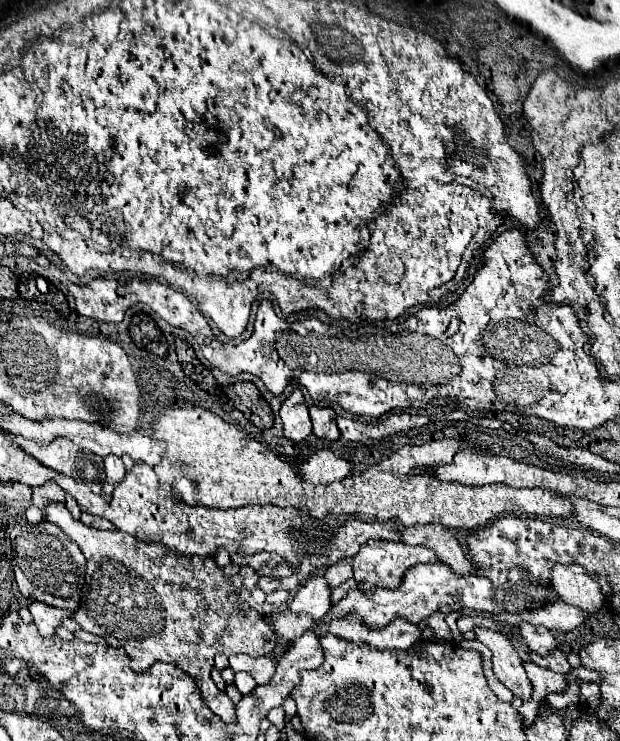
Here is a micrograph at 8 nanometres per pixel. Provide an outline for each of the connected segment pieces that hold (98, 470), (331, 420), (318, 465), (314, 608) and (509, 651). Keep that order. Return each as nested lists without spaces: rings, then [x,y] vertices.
[[[4,432],[14,444],[20,444],[26,454],[36,458],[46,468],[68,474],[74,480],[80,480],[92,488],[92,492],[102,494],[102,480],[104,480],[104,458],[96,456],[94,452],[84,452],[80,446],[76,446],[68,438],[54,438],[48,444],[36,444],[32,440],[26,440],[24,436],[14,436],[10,432]]]
[[[310,406],[310,418],[312,418],[312,424],[314,424],[314,434],[318,438],[328,438],[328,440],[340,438],[338,426],[336,426],[336,412],[332,408]]]
[[[318,450],[314,456],[308,458],[308,462],[298,466],[300,474],[306,476],[308,482],[314,484],[330,484],[334,480],[342,480],[350,476],[352,462],[332,450]]]
[[[314,576],[302,586],[294,598],[290,600],[290,610],[300,616],[310,616],[310,618],[322,618],[330,608],[330,588],[324,584],[322,576]]]
[[[476,626],[474,628],[476,640],[486,644],[492,650],[492,664],[494,664],[494,674],[496,678],[514,692],[514,696],[520,696],[522,700],[530,700],[530,680],[526,678],[522,658],[518,656],[514,644],[500,632],[494,632],[490,628]]]

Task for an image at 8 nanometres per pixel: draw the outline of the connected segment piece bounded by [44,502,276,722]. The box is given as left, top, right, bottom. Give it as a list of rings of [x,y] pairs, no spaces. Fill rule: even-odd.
[[[50,502],[44,508],[44,520],[56,524],[74,540],[88,562],[86,590],[74,620],[86,632],[104,636],[112,648],[124,648],[136,672],[144,672],[158,661],[176,664],[200,684],[204,702],[214,714],[226,722],[236,720],[234,704],[210,678],[214,656],[240,652],[266,656],[274,650],[276,642],[276,634],[266,620],[242,600],[242,578],[238,574],[226,576],[212,558],[188,558],[174,554],[164,544],[142,542],[120,530],[90,528],[74,520],[60,502]],[[232,590],[236,590],[234,594],[238,594],[240,604],[228,600]]]

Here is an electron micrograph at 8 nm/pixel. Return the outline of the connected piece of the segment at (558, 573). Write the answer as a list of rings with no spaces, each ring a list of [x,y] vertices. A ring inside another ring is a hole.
[[[554,564],[552,586],[566,604],[574,604],[588,614],[594,614],[604,604],[604,592],[600,584],[578,564]]]

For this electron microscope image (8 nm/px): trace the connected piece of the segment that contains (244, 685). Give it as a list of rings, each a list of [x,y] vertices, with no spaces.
[[[238,672],[238,674],[236,674],[234,684],[236,684],[236,688],[238,688],[244,696],[246,696],[248,692],[252,692],[252,688],[256,688],[256,682],[254,682],[248,674],[242,674],[242,672]]]

